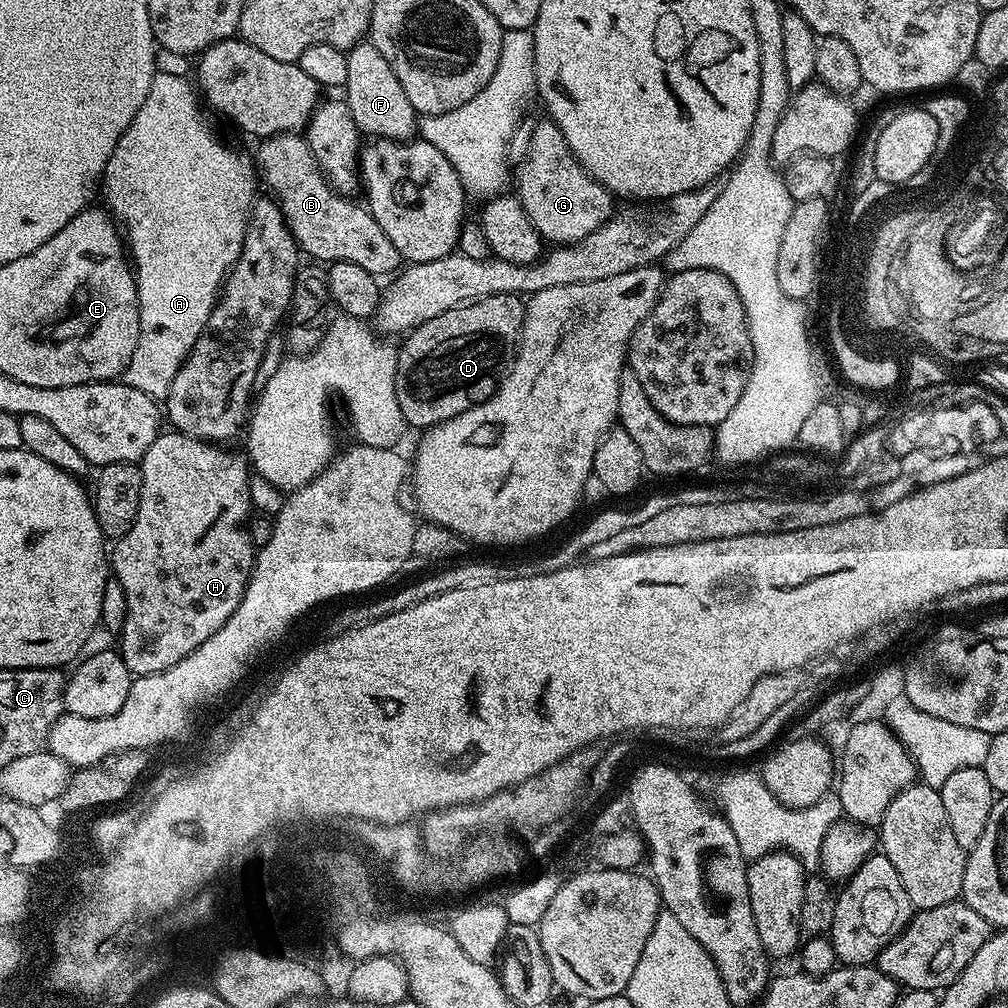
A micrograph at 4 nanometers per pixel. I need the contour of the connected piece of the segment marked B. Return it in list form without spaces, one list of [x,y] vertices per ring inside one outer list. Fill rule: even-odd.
[[[281,132],[278,136],[261,139],[257,144],[260,145],[256,148],[254,164],[262,177],[263,187],[265,184],[273,192],[269,193],[280,205],[284,221],[305,257],[333,264],[350,262],[362,266],[362,270],[377,278],[391,277],[401,267],[394,242],[386,238],[382,226],[374,222],[367,207],[360,205],[359,208],[352,198],[332,188],[303,135]]]

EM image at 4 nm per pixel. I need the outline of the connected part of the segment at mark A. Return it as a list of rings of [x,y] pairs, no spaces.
[[[157,71],[154,82],[150,82],[150,94],[146,94],[146,102],[142,102],[142,110],[138,110],[138,114],[134,114],[134,122],[130,122],[130,126],[126,126],[122,138],[118,138],[118,146],[114,146],[114,154],[110,154],[110,162],[106,162],[102,181],[102,196],[104,192],[105,200],[103,203],[112,219],[118,222],[126,237],[126,248],[130,253],[130,264],[136,277],[136,293],[140,307],[138,346],[134,346],[134,354],[126,366],[122,380],[123,383],[134,386],[134,390],[142,390],[142,394],[153,396],[158,402],[167,397],[168,387],[174,382],[174,374],[180,369],[182,362],[190,354],[194,342],[199,338],[200,331],[206,326],[216,305],[216,300],[220,297],[220,289],[224,287],[230,269],[236,265],[236,260],[240,257],[240,251],[244,245],[244,235],[248,229],[248,215],[251,214],[253,203],[258,196],[256,193],[258,180],[254,175],[254,168],[249,157],[247,160],[242,153],[235,152],[226,141],[220,140],[219,134],[208,125],[207,118],[200,113],[196,100],[198,101],[198,92],[189,77],[187,80],[186,77],[179,76],[176,72]]]

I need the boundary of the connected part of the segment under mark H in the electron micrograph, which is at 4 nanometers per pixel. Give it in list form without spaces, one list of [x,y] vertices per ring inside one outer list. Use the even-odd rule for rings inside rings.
[[[175,430],[161,431],[160,437],[146,450],[143,460],[139,461],[142,474],[142,498],[138,502],[138,518],[134,526],[121,540],[115,541],[110,548],[110,572],[115,580],[122,586],[126,594],[126,622],[119,633],[120,645],[118,651],[123,656],[126,666],[132,671],[133,677],[152,676],[155,672],[165,672],[174,662],[182,662],[210,634],[222,630],[226,618],[234,614],[238,602],[248,585],[248,579],[252,573],[252,561],[254,559],[254,545],[250,531],[250,517],[252,512],[252,492],[248,489],[248,472],[250,476],[250,464],[243,455],[236,452],[227,452],[227,447],[217,446],[207,440],[199,440],[193,436],[187,436]]]

